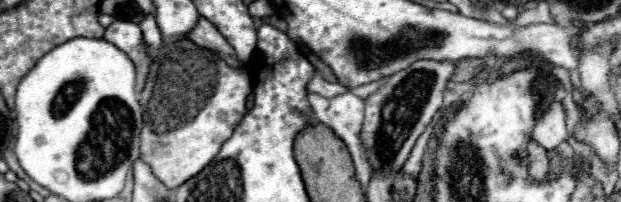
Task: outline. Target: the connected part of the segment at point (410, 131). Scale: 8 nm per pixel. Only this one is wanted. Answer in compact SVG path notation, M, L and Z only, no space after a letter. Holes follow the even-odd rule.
M417 60L409 68L389 76L387 82L377 92L365 98L365 122L361 138L365 142L367 156L373 168L383 172L387 168L389 172L399 170L405 164L415 140L421 136L421 132L429 126L435 112L441 108L443 90L451 80L453 72L455 72L453 62ZM387 144L389 144L389 160L387 160Z

